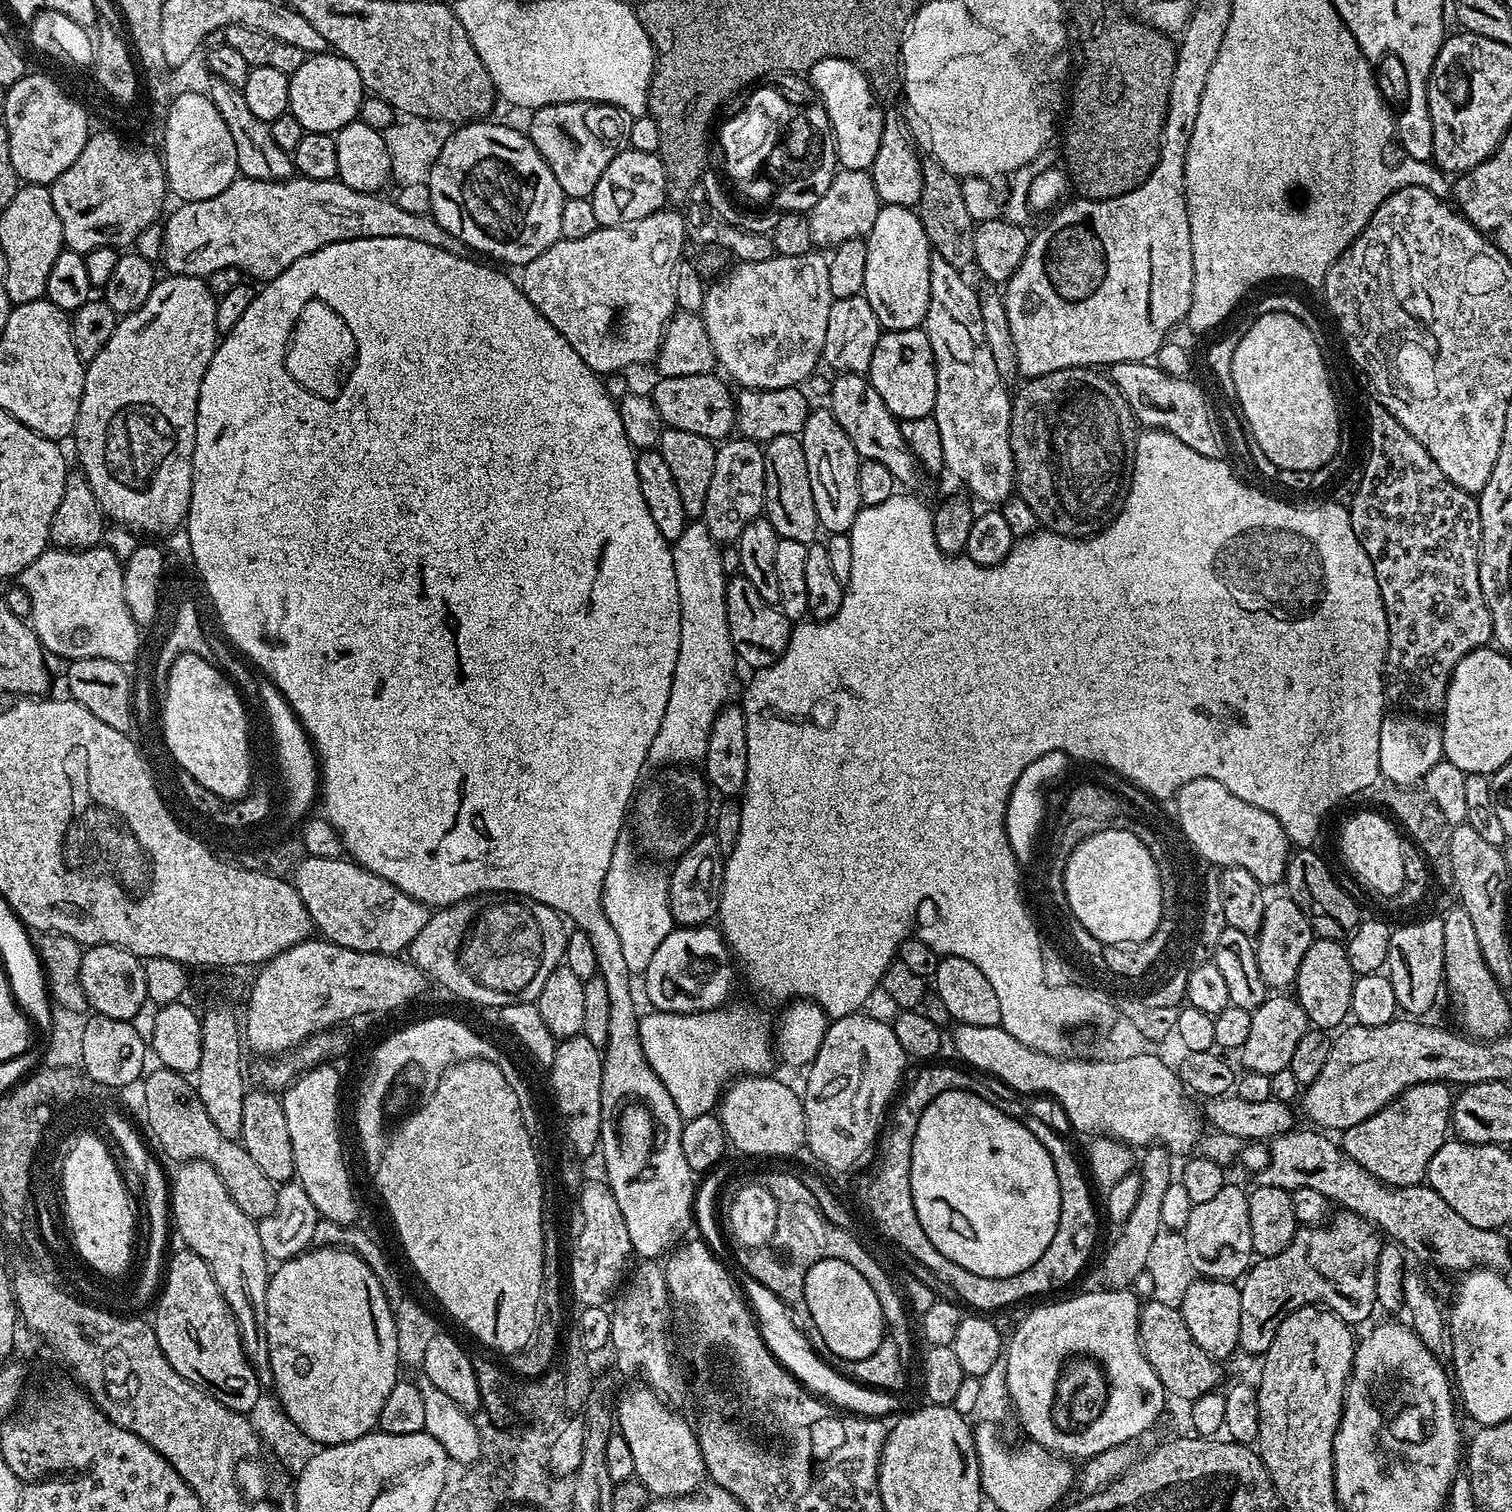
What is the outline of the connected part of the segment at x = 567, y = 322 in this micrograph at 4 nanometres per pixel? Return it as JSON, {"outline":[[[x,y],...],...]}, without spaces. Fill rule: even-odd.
{"outline":[[[668,211],[655,212],[646,218],[636,220],[632,224],[626,224],[619,228],[599,227],[594,230],[594,234],[586,234],[586,238],[574,238],[573,240],[561,238],[555,240],[549,248],[542,250],[542,254],[538,254],[538,258],[534,258],[528,264],[523,265],[521,272],[524,273],[518,276],[519,286],[526,294],[526,298],[530,298],[532,305],[548,319],[550,326],[554,326],[554,330],[558,330],[558,334],[562,334],[562,338],[566,338],[566,342],[570,342],[570,346],[574,346],[578,358],[582,358],[582,362],[586,362],[586,366],[590,366],[590,370],[594,370],[597,374],[624,372],[628,370],[631,364],[651,365],[656,359],[660,345],[664,342],[664,327],[671,322],[672,317],[678,311],[676,299],[674,298],[674,274],[676,273],[677,264],[685,255],[686,220],[681,213],[679,216],[676,212]]]}

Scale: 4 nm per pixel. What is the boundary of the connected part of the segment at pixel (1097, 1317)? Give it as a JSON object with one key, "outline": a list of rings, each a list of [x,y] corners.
{"outline":[[[1131,1287],[1113,1288],[1103,1290],[1104,1292],[1084,1292],[1081,1296],[1072,1296],[1069,1300],[1060,1300],[1057,1304],[1044,1304],[1041,1308],[1036,1308],[1016,1329],[1012,1332],[1012,1337],[1007,1337],[1006,1351],[1002,1359],[1006,1362],[1006,1390],[1011,1400],[1011,1407],[1016,1410],[1016,1416],[1020,1419],[1020,1424],[1024,1427],[1025,1437],[1029,1441],[1041,1444],[1046,1450],[1055,1452],[1057,1455],[1067,1458],[1082,1456],[1089,1458],[1098,1453],[1110,1450],[1116,1445],[1127,1445],[1132,1440],[1136,1440],[1156,1419],[1161,1418],[1165,1411],[1166,1393],[1162,1382],[1158,1382],[1158,1376],[1154,1372],[1154,1367],[1150,1366],[1146,1354],[1139,1340],[1139,1316],[1142,1305],[1141,1297],[1137,1296]]]}

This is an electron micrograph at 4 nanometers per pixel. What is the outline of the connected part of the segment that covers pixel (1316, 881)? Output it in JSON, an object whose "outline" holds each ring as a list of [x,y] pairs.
{"outline":[[[1312,848],[1293,851],[1288,858],[1283,883],[1288,884],[1287,895],[1295,904],[1303,906],[1310,913],[1312,926],[1317,937],[1326,940],[1343,941],[1346,934],[1356,931],[1362,919],[1358,905],[1352,896],[1332,877],[1328,864]]]}

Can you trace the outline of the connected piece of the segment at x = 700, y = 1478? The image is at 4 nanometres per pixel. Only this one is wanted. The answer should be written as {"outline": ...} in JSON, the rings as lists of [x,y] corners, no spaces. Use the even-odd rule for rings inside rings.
{"outline":[[[641,1384],[628,1389],[623,1398],[617,1399],[614,1408],[614,1418],[621,1436],[626,1438],[626,1444],[633,1455],[635,1479],[646,1486],[649,1495],[657,1499],[672,1499],[674,1497],[688,1496],[699,1491],[705,1483],[707,1472],[705,1460],[702,1458],[701,1446],[697,1442],[693,1425],[689,1425],[678,1413],[674,1412],[663,1400],[661,1393],[651,1385]]]}

